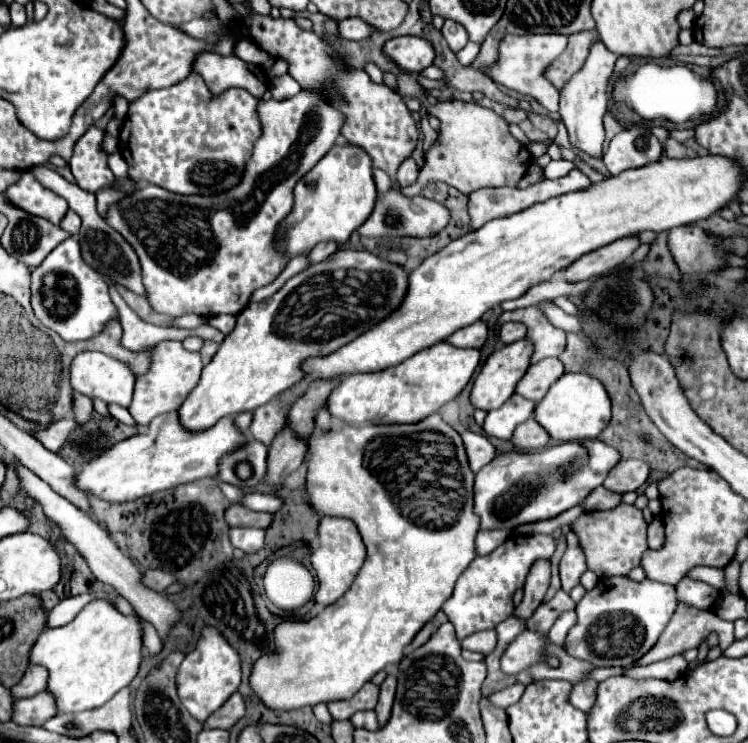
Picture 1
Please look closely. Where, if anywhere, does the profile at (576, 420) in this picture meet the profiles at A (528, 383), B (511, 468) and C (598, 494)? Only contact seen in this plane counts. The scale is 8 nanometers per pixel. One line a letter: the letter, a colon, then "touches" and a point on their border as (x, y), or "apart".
A: touches (551, 385)
B: touches (575, 439)
C: apart

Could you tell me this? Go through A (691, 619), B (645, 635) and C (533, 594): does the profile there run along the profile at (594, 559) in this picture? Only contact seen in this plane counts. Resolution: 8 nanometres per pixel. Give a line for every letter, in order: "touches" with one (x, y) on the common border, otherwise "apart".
A: apart
B: touches (612, 576)
C: apart

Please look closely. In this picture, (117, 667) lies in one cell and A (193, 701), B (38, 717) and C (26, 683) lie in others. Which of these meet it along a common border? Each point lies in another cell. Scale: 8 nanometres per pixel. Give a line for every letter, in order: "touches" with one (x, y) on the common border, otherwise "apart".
A: apart
B: touches (55, 699)
C: touches (45, 668)

